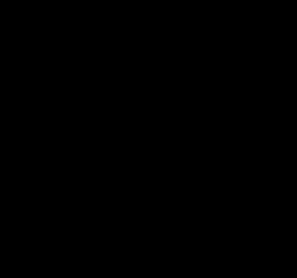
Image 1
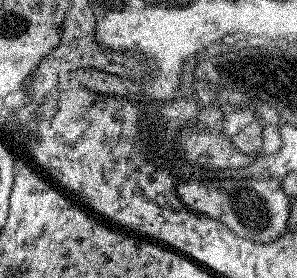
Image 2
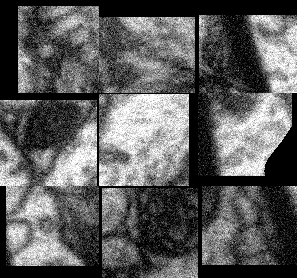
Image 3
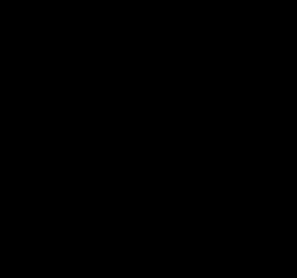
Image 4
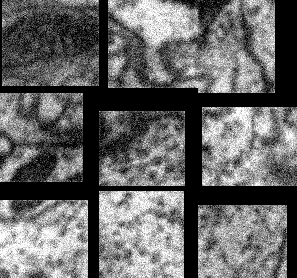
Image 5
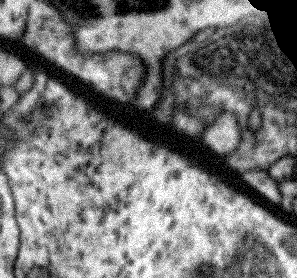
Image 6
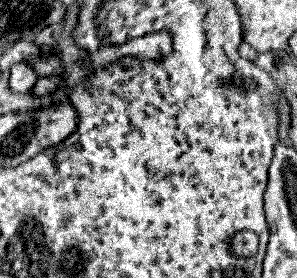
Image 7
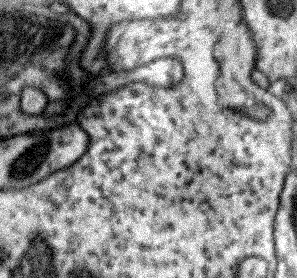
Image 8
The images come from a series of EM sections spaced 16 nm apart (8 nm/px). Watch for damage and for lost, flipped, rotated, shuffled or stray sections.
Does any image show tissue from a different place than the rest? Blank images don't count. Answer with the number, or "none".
3

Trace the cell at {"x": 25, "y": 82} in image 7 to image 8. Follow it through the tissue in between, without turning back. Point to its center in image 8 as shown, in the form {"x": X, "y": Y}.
{"x": 34, "y": 102}

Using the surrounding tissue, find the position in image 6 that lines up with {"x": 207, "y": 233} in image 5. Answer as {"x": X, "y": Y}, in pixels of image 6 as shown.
{"x": 84, "y": 203}

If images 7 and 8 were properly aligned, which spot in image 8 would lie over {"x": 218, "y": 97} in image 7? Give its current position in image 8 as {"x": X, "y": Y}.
{"x": 229, "y": 123}

